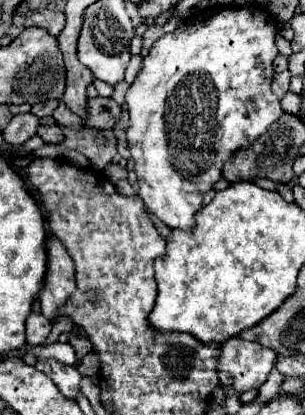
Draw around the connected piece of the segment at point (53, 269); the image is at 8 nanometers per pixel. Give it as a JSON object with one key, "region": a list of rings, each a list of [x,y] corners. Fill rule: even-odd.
{"region":[[[47,235],[45,251],[47,251],[45,285],[37,297],[41,303],[41,313],[47,319],[51,319],[75,289],[75,267],[67,249],[57,237]]]}

